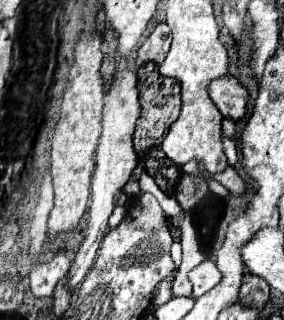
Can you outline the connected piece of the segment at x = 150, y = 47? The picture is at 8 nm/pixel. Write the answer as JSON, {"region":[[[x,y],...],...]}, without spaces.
{"region":[[[159,22],[155,30],[149,34],[149,38],[143,42],[143,46],[137,50],[137,68],[145,66],[147,62],[161,64],[167,58],[171,46],[171,34],[165,22]]]}

